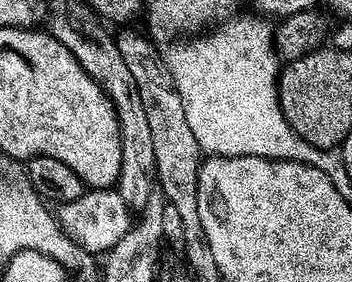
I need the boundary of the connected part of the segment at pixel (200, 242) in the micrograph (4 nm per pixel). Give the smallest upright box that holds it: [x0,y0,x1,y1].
[115,27,211,266]

